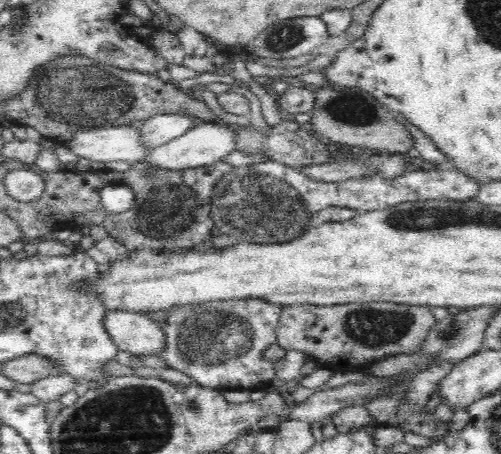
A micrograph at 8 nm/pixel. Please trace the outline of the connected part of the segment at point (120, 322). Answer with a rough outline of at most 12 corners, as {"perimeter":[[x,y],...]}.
{"perimeter":[[107,308],[102,325],[119,350],[161,347],[160,324],[144,312]]}

